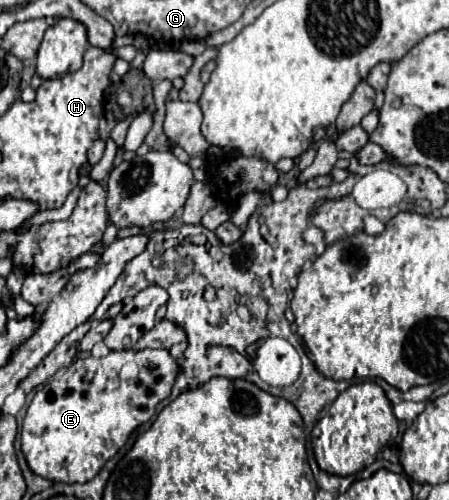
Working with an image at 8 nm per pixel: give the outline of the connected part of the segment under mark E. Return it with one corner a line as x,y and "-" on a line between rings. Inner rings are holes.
166,349
110,351
106,357
80,357
62,377
40,387
22,425
22,453
28,467
62,483
86,483
126,445
130,433
152,419
156,405
170,395
178,375
176,359

